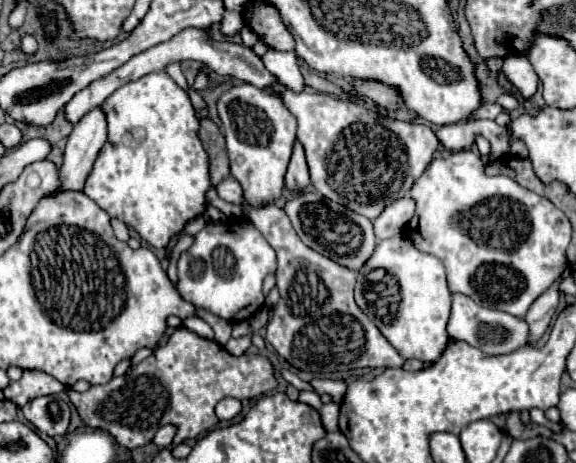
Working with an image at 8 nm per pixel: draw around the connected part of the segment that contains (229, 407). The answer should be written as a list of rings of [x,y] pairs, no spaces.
[[[223,398],[217,404],[215,412],[217,412],[217,418],[219,420],[231,420],[233,416],[239,414],[239,400],[235,400],[235,398]]]

